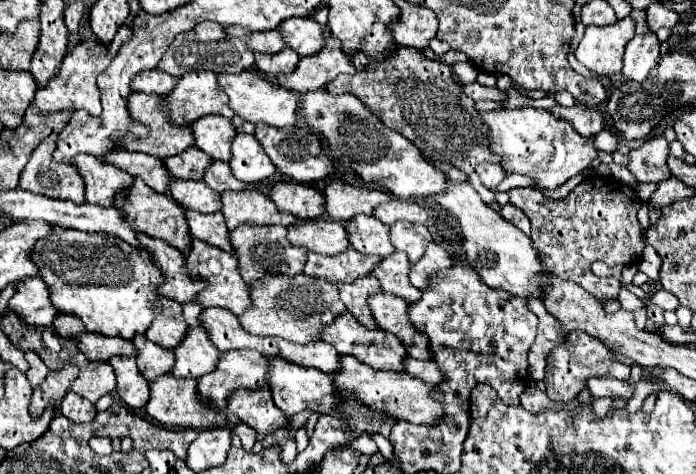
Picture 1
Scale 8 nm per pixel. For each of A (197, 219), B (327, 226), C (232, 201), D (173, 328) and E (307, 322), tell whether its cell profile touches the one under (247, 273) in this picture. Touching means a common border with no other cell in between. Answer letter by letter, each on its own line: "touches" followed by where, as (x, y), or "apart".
A: touches (229, 242)
B: touches (292, 243)
C: touches (259, 225)
D: apart
E: touches (275, 274)

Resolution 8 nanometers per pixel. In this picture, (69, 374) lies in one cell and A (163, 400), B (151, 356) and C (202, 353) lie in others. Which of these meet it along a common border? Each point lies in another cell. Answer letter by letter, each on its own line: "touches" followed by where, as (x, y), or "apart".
A: apart
B: apart
C: apart

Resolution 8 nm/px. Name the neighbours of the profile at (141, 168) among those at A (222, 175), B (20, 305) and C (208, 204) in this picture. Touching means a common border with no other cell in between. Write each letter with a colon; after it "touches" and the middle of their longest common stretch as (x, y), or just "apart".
A: apart
B: apart
C: touches (168, 184)

